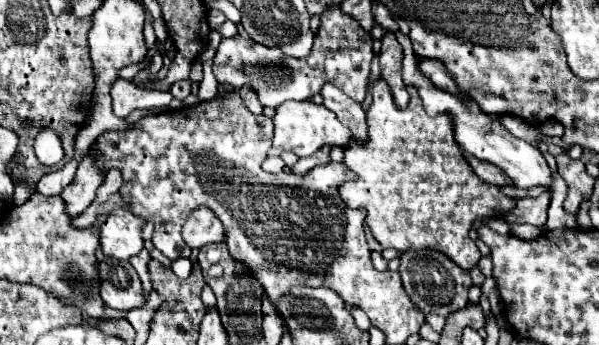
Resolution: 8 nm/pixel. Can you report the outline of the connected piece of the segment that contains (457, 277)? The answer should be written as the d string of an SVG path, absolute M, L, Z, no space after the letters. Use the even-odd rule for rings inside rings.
M434 249L404 251L400 255L400 275L402 275L406 293L410 295L410 299L422 313L446 315L446 313L466 307L466 303L468 303L468 289L472 285L470 271L458 267L446 255L438 255L438 251L434 251Z

